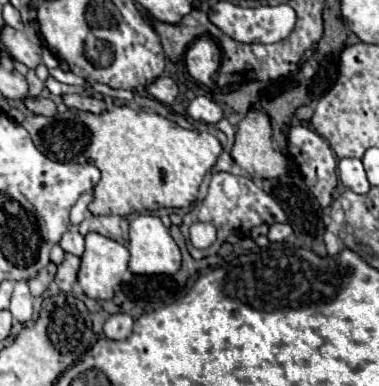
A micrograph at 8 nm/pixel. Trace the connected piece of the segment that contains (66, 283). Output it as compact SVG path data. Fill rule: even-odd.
M65 255L65 261L59 265L57 275L55 275L55 283L59 285L61 291L69 293L73 289L73 283L77 281L77 273L79 273L79 257L75 255Z

